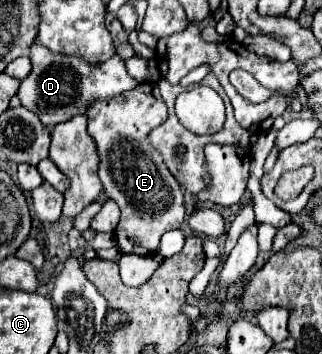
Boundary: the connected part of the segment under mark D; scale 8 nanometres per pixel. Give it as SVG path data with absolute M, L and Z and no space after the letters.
M34 42L30 50L30 60L32 60L32 72L28 78L22 80L18 88L18 98L24 108L40 116L46 128L54 128L56 124L66 122L76 114L84 114L90 100L112 98L120 92L134 90L138 86L138 80L134 80L126 72L126 66L118 54L114 54L108 62L90 68L80 58L68 58L66 54L52 54L50 50Z

